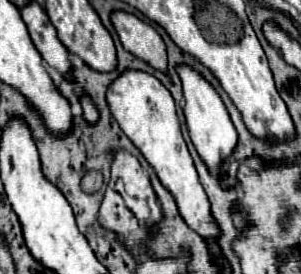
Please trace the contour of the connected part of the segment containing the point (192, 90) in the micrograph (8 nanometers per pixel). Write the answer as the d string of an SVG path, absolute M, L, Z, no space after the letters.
M178 67L178 73L180 73L180 79L182 79L182 89L184 89L184 99L186 99L186 105L184 105L184 115L186 115L186 123L188 123L188 133L190 133L190 139L200 155L200 159L204 161L204 165L208 167L210 173L214 173L220 183L228 189L232 187L238 187L238 179L236 177L230 177L228 173L222 171L222 163L232 157L234 149L236 149L236 143L238 143L238 133L230 121L230 115L220 99L220 95L216 93L216 89L200 75L196 73L194 69L190 67Z

